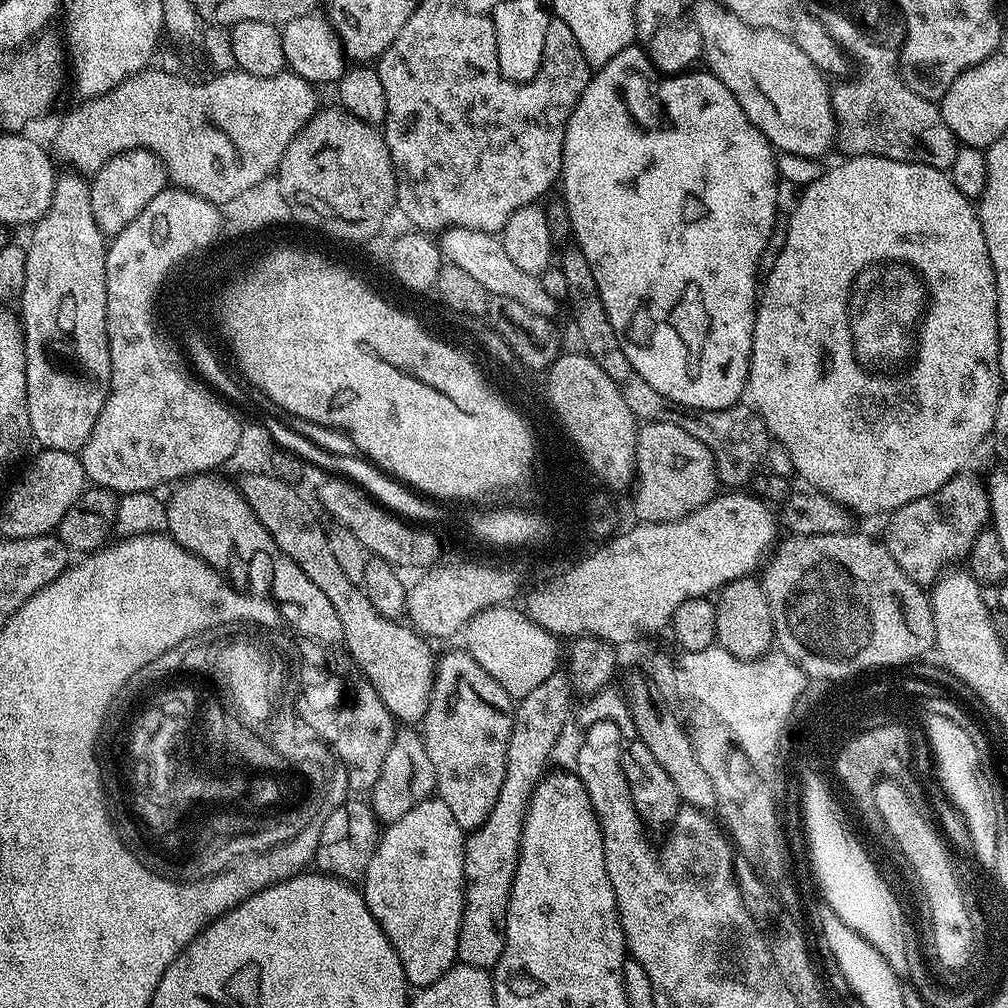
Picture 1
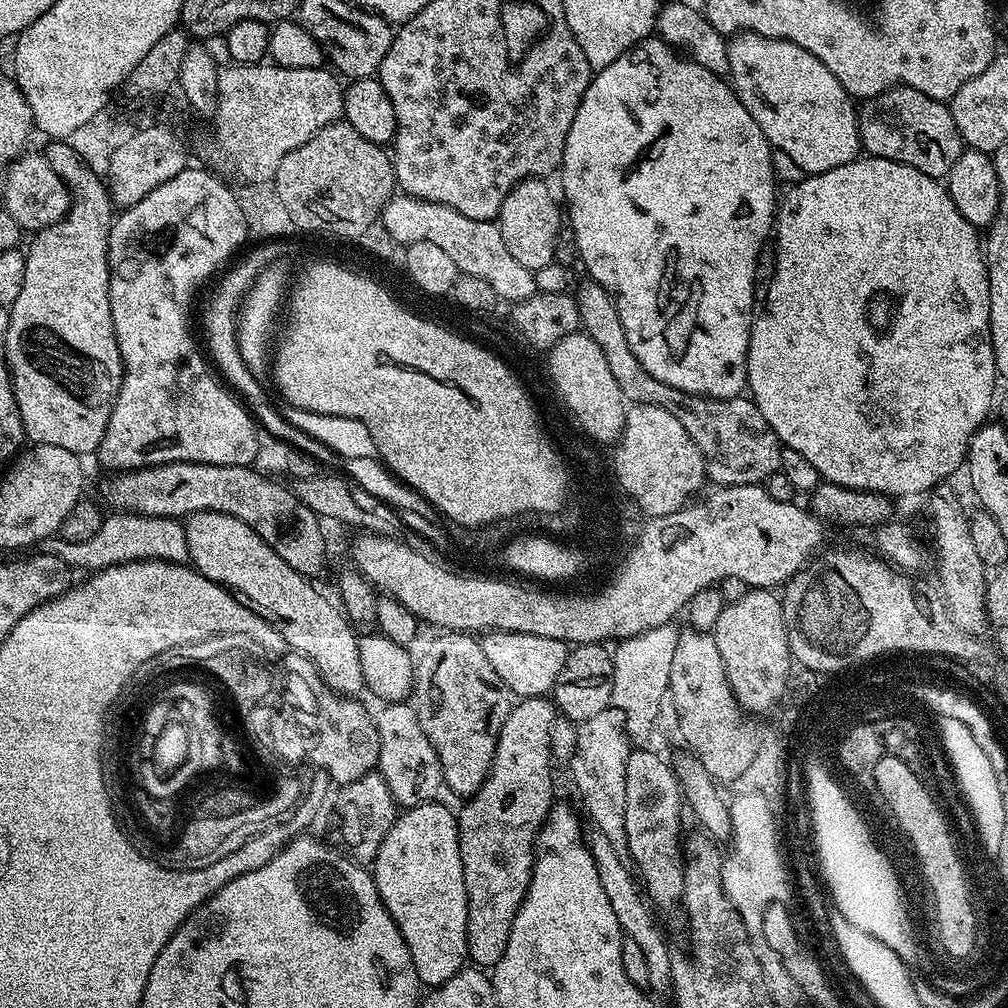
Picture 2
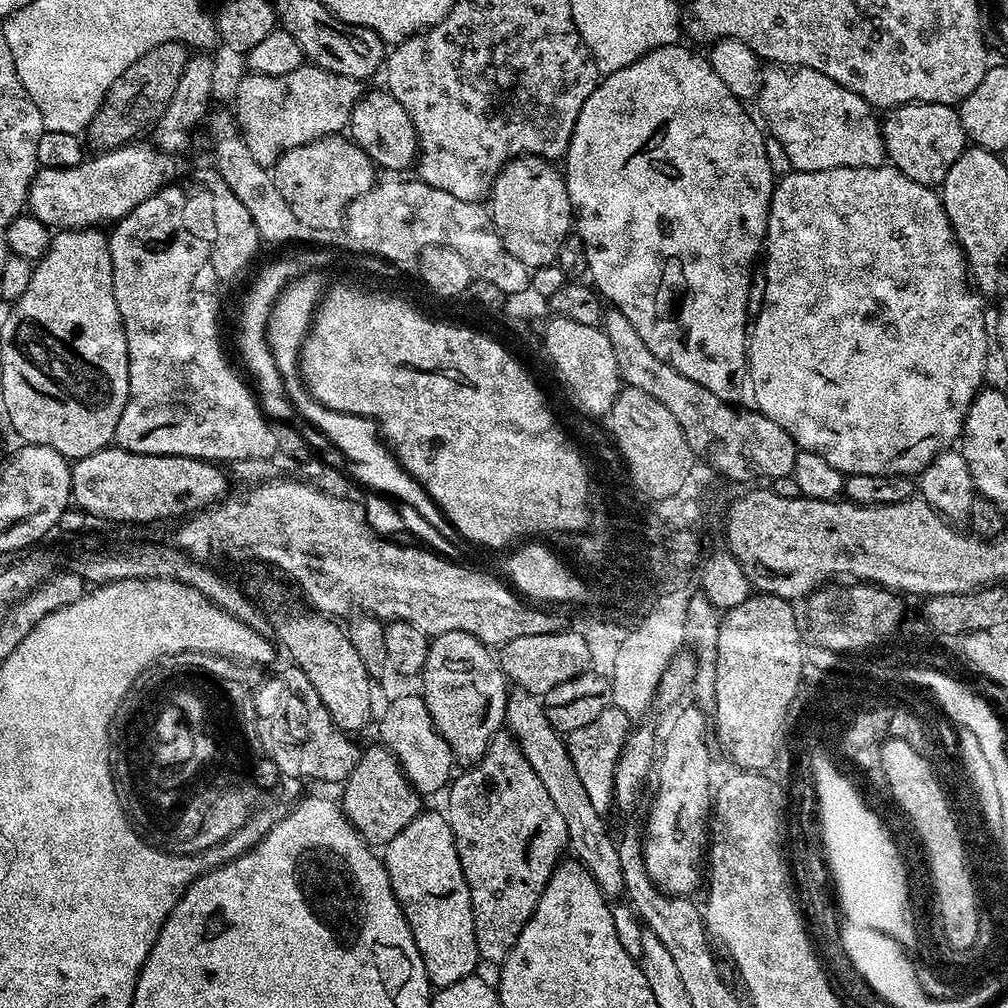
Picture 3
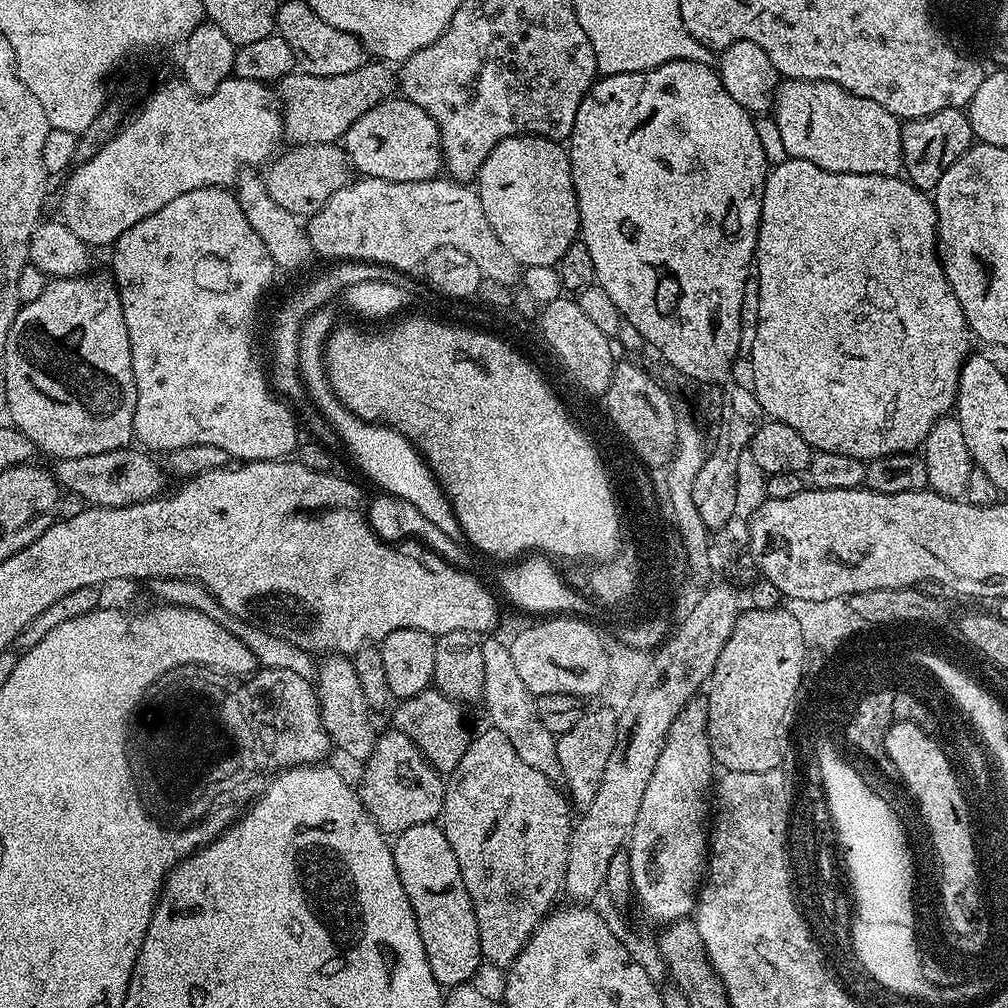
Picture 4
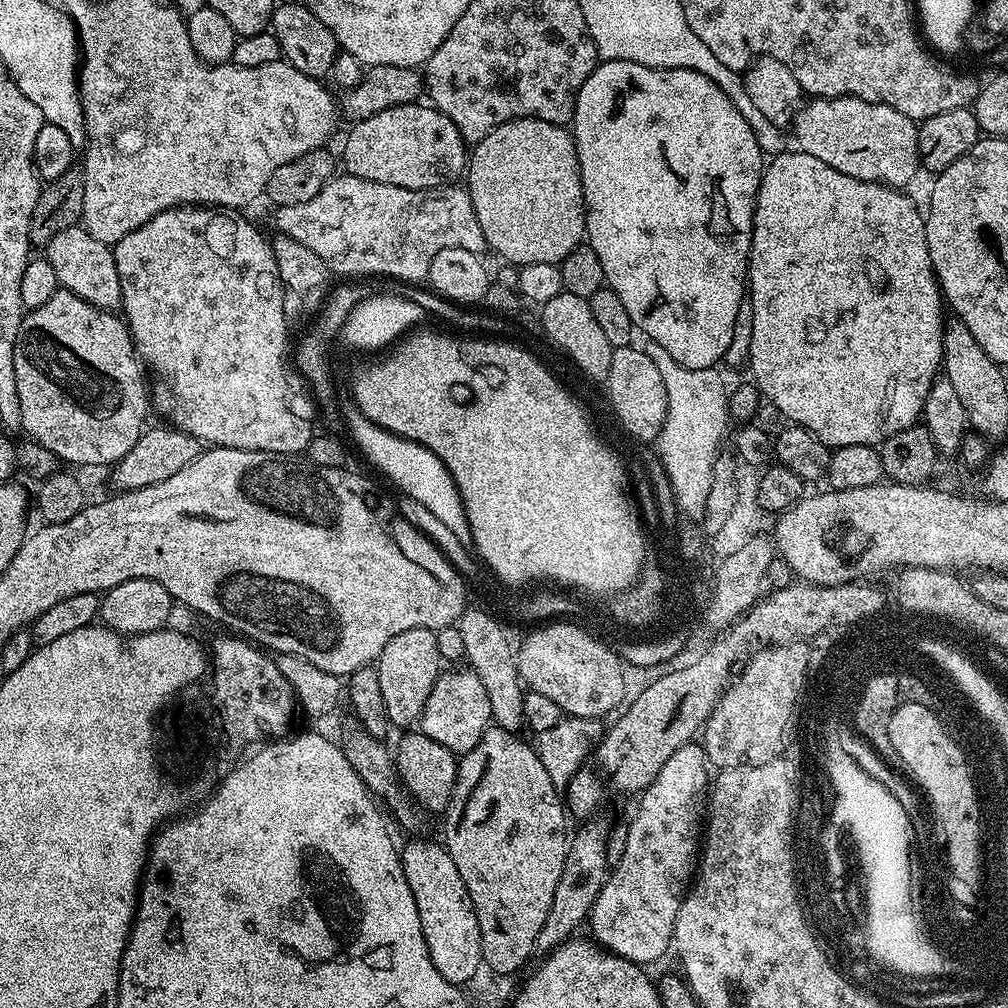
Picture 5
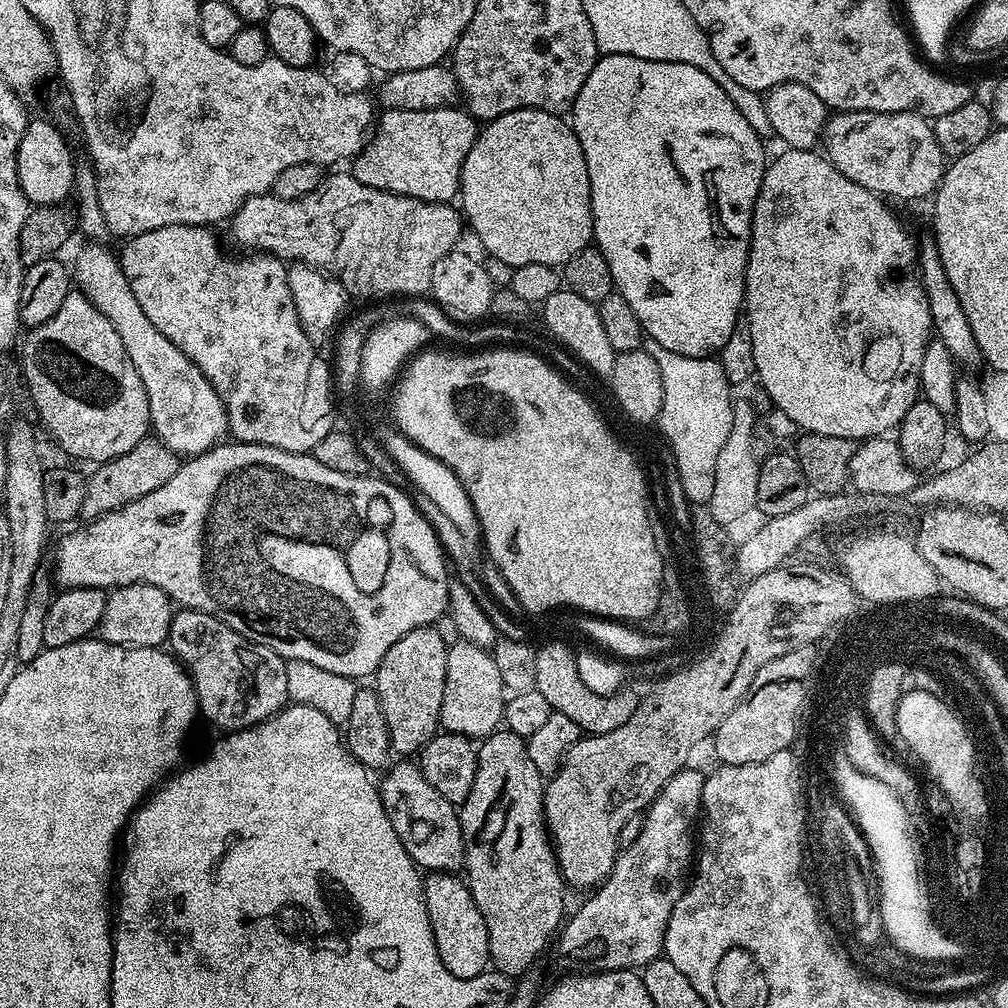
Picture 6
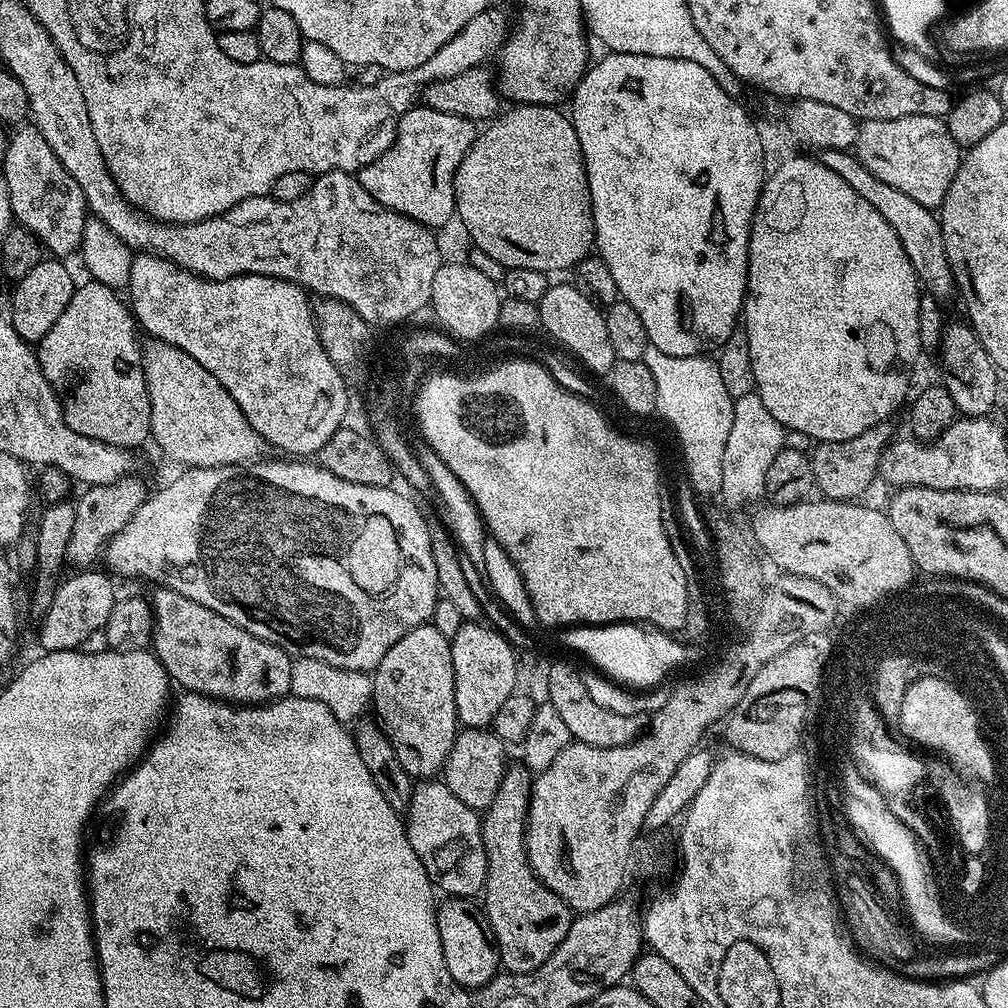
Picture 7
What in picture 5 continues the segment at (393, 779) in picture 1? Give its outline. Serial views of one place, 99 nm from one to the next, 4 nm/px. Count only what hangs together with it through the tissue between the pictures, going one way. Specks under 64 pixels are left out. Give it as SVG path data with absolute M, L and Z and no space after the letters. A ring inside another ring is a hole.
M460 666L449 667L452 668L449 672L448 669L441 671L440 676L434 682L434 690L430 690L430 698L426 698L426 706L420 715L418 728L430 738L434 738L438 746L446 746L446 750L463 754L474 750L474 746L478 746L482 734L493 723L493 718L490 710L490 697L486 694L485 687L482 686L482 678L478 678L478 674L473 672L471 667L456 667Z

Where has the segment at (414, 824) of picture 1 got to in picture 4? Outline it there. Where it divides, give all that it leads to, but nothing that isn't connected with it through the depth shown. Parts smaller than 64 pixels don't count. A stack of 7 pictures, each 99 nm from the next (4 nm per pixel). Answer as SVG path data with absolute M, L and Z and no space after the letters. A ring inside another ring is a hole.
M436 822L410 826L410 830L395 837L392 857L398 870L398 878L402 878L402 890L406 890L406 898L410 898L410 906L418 922L418 934L422 934L422 946L426 950L426 958L430 962L434 978L448 990L458 984L469 983L473 979L472 975L482 965L478 922L474 918L470 894L466 894L466 882L462 882L462 870L458 870L458 858L454 858L454 850L450 850L450 842L446 842L443 827Z

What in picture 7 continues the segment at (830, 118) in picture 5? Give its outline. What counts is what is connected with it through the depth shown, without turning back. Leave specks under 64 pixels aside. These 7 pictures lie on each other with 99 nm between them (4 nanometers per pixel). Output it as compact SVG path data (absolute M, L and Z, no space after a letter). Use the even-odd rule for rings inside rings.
M907 116L889 120L866 120L856 129L854 155L882 182L902 190L914 202L936 210L954 182L954 174L962 159L960 145L950 138L947 123L938 116Z

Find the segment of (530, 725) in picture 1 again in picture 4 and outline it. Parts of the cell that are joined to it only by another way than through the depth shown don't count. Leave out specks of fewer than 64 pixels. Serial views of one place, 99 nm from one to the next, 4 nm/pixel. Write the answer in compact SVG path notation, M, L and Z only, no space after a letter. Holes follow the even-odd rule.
M491 726L485 729L481 736L471 737L462 762L447 777L442 827L454 858L458 858L458 870L462 870L462 882L466 882L466 894L470 894L474 906L481 957L494 967L507 970L540 921L552 911L556 895L561 895L574 816L568 813L570 804L565 793L561 789L560 793L546 774L526 766L502 730Z

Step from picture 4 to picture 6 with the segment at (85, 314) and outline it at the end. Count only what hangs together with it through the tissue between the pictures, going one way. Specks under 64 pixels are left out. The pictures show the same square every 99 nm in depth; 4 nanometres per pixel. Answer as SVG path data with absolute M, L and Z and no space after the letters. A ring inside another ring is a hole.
M70 290L66 302L58 306L58 314L50 322L31 329L24 340L24 349L20 352L20 364L24 367L24 380L28 383L28 392L32 395L32 404L36 407L36 416L40 424L52 435L52 440L68 456L76 460L103 462L113 460L126 450L134 450L138 442L149 435L150 402L134 370L134 362L126 355L126 346L118 338L118 330L110 326L110 318L102 314L79 290Z

